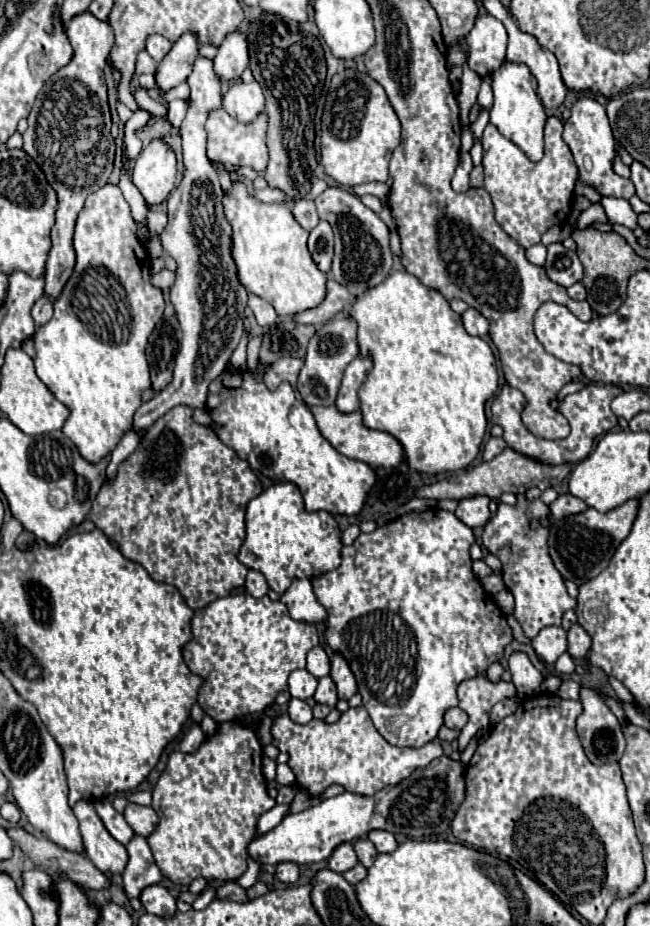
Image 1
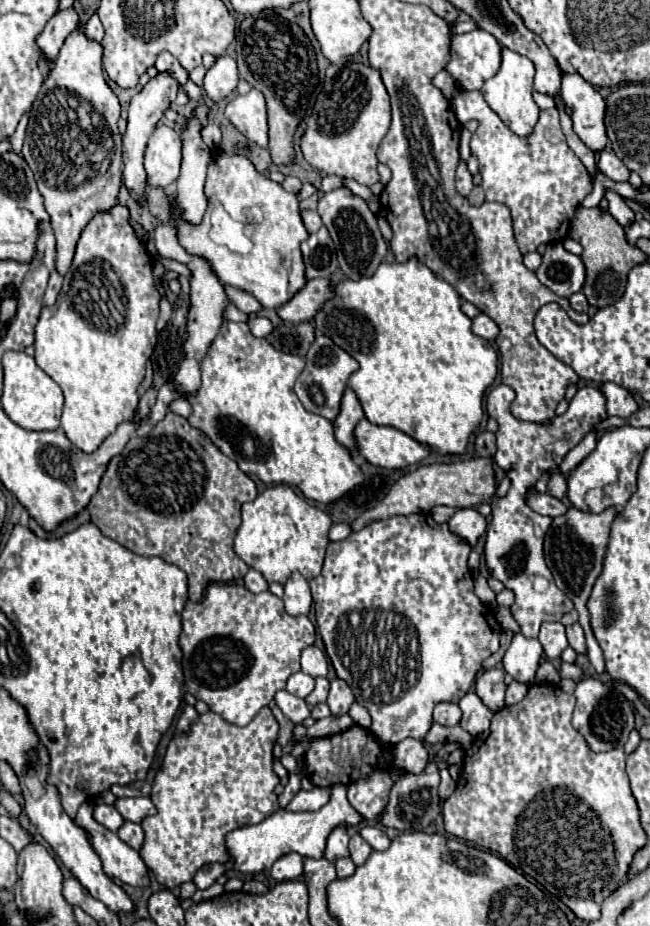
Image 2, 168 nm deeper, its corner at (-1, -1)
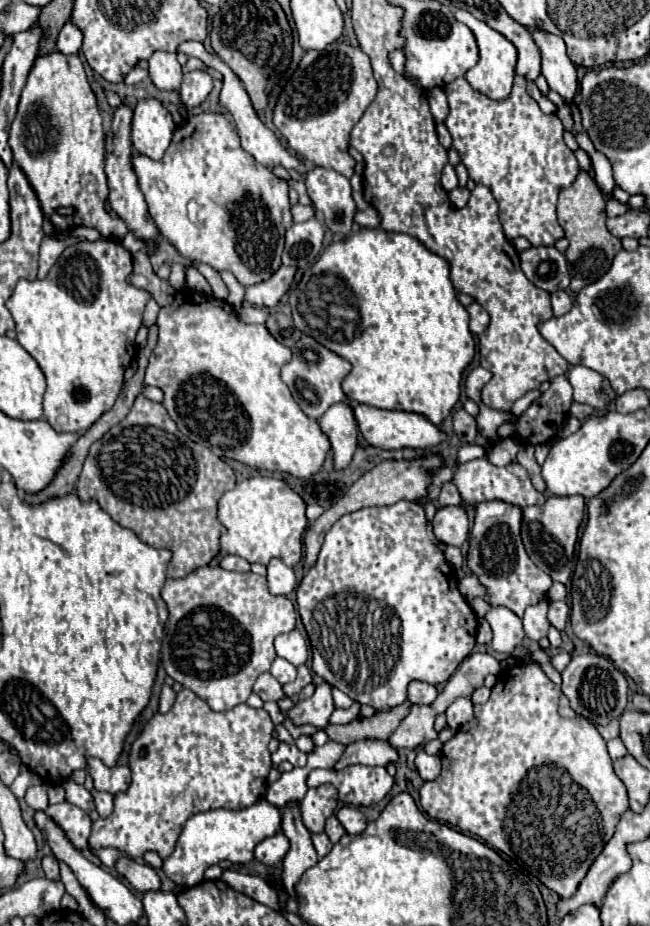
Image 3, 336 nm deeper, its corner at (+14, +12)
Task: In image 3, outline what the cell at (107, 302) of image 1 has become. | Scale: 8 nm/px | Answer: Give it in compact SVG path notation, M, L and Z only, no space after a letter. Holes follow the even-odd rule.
M100 236L94 242L68 246L44 280L20 280L6 302L14 322L20 346L38 362L46 376L44 418L56 432L86 432L120 394L124 370L130 366L130 342L142 324L142 312L150 294L130 284L132 254L114 240Z

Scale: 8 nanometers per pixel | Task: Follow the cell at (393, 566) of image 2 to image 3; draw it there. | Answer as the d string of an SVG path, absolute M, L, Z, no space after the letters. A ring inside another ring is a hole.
M400 500L400 502L390 504L390 506L362 508L362 510L352 512L352 514L342 516L330 528L330 532L324 538L324 544L322 544L322 550L318 554L316 564L304 572L304 578L298 584L298 590L296 590L296 594L298 594L298 612L300 612L300 618L304 622L304 628L308 632L310 644L312 644L312 670L318 676L322 676L326 682L330 682L334 688L348 694L354 702L368 704L376 712L390 710L390 708L396 708L402 702L406 702L408 684L412 680L420 680L420 682L426 682L426 684L446 682L454 674L458 664L472 652L472 648L476 644L476 614L468 606L466 598L460 594L456 572L446 562L446 556L444 556L444 552L440 550L438 544L440 542L434 536L434 530L430 526L430 522L426 520L426 512L418 502Z

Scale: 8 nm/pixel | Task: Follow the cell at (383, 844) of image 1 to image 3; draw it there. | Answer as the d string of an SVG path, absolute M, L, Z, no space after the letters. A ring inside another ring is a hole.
M342 806L336 812L336 818L346 828L348 834L362 834L364 832L364 826L368 824L366 822L366 816L362 812L358 812L356 808L352 808L352 806Z

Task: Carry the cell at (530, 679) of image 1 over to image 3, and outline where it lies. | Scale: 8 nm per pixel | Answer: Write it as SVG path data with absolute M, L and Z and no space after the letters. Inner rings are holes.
M496 606L486 614L486 620L492 626L494 638L492 638L492 648L502 654L512 654L516 646L524 640L524 628L522 620L508 608Z

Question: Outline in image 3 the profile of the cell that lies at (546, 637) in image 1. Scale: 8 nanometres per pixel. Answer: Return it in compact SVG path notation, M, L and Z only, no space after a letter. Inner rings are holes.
M542 600L526 608L522 620L524 620L524 632L530 640L540 640L548 634L550 622L546 618L546 612L548 612L548 600Z

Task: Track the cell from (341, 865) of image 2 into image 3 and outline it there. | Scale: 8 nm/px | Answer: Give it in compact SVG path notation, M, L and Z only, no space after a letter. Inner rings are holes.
M316 834L316 836L312 836L312 842L314 842L314 848L316 848L316 852L318 852L320 858L326 856L326 854L332 850L332 842L328 840L326 834Z

